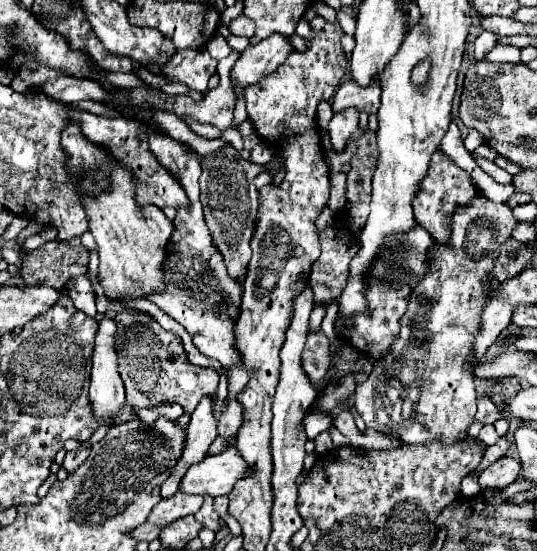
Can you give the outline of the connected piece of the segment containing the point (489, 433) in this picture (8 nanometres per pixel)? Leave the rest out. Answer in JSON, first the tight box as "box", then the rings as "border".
{"box":[478,424,498,446],"border":[[[484,424],[482,426],[482,430],[480,430],[480,434],[478,434],[478,440],[482,442],[482,444],[486,444],[486,446],[492,446],[492,444],[496,444],[498,442],[498,434],[496,434],[496,430],[494,430],[494,426],[492,424]]]}

